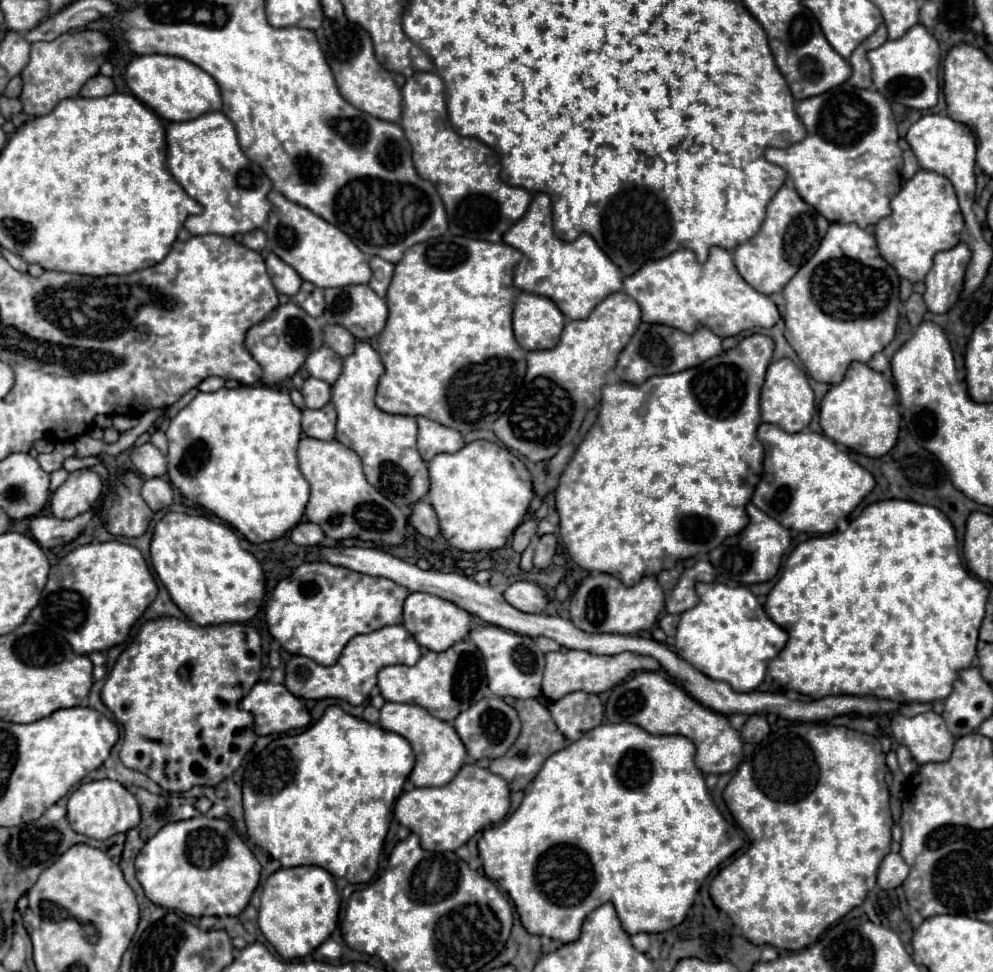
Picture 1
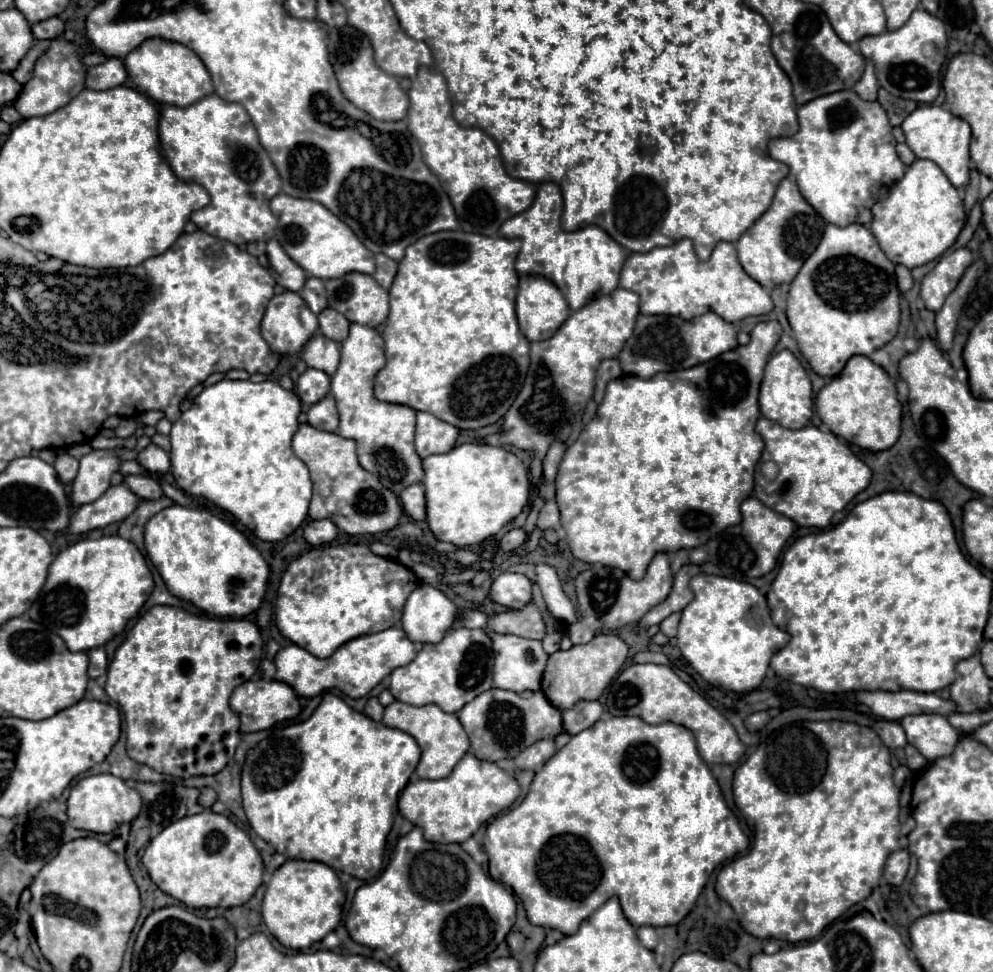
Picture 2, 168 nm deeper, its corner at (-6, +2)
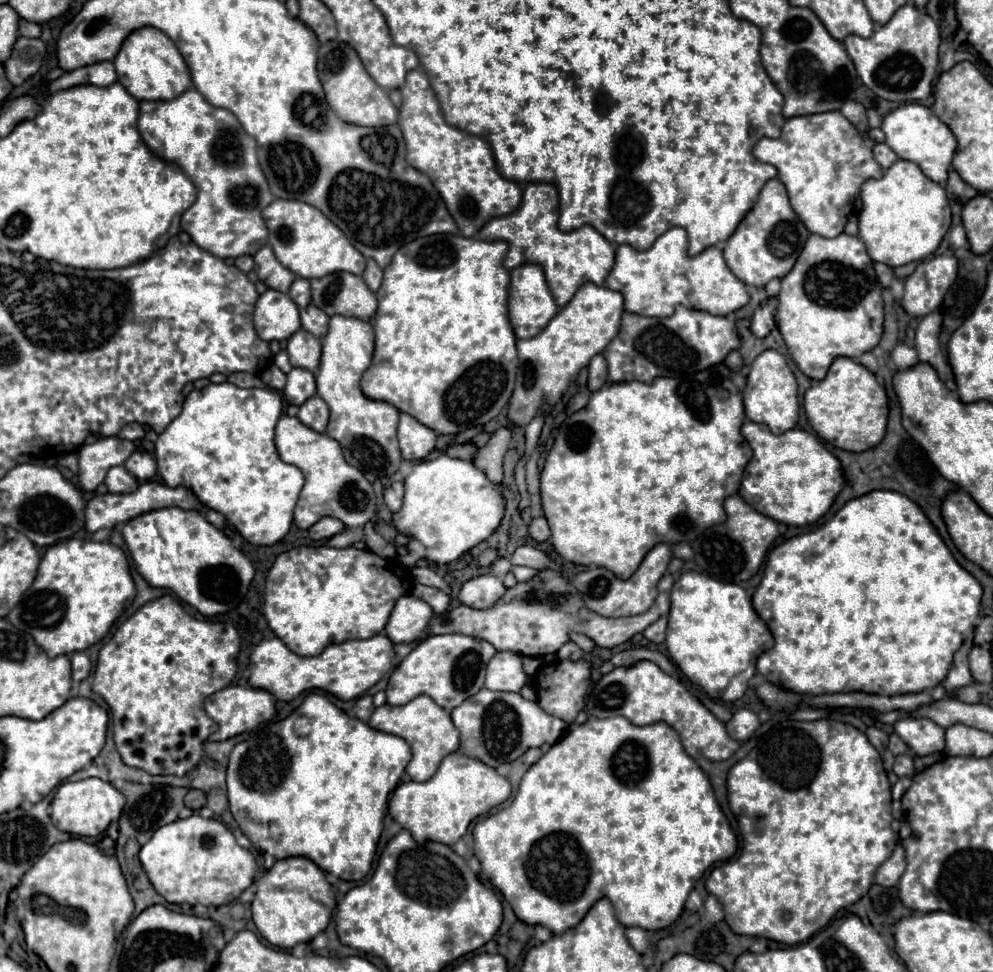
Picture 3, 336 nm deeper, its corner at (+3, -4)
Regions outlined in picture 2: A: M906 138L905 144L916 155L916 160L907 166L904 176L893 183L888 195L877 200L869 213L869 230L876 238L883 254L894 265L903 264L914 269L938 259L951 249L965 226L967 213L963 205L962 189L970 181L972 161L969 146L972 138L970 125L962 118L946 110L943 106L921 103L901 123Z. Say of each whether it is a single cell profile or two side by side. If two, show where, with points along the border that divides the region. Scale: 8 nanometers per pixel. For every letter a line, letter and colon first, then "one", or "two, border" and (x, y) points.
A: two, border (916, 158), (931, 159), (945, 177), (952, 184), (960, 188)

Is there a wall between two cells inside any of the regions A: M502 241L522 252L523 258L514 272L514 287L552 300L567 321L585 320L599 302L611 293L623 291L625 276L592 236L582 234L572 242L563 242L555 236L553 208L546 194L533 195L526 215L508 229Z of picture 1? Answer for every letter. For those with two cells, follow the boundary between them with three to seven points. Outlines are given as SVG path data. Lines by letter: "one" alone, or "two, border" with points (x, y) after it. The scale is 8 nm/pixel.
A: one

